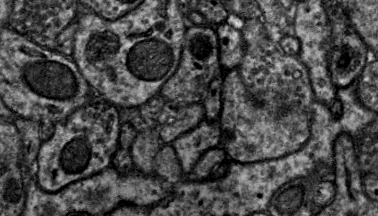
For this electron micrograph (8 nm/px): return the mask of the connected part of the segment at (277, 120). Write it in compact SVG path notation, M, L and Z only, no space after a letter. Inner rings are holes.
M238 68L223 71L218 124L221 147L229 161L253 163L276 159L303 147L310 137L310 116L302 110L264 108L247 92Z

